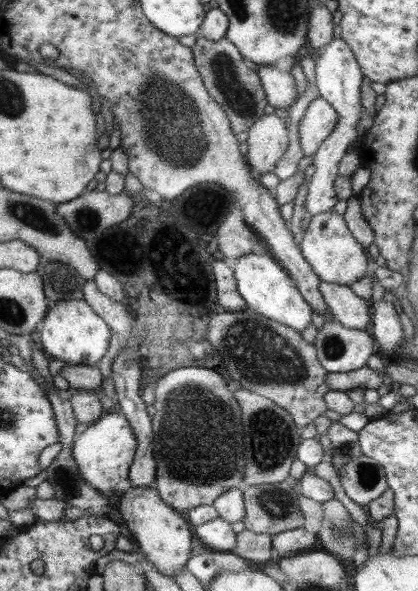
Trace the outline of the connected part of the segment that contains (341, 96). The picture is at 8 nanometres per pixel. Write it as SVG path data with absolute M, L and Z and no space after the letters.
M333 38L329 45L323 47L318 55L314 56L315 79L320 97L326 99L338 113L338 120L335 129L329 137L321 143L319 149L314 153L314 174L310 184L307 185L308 194L305 197L304 210L312 216L318 213L329 211L339 201L334 181L338 178L338 165L341 158L348 152L349 146L355 143L359 147L362 136L357 132L357 125L361 119L361 98L360 89L363 81L363 72L355 60L353 52L347 42L341 38Z

